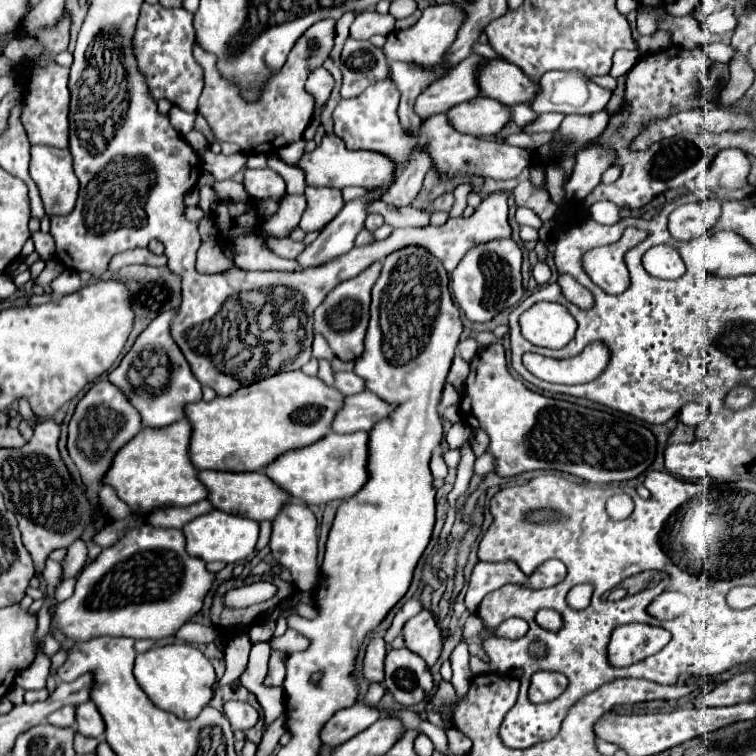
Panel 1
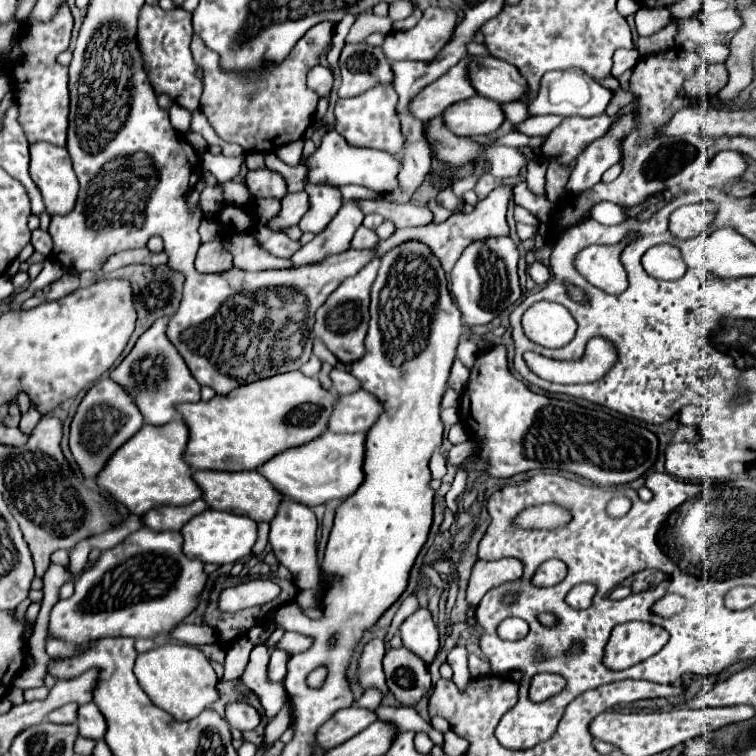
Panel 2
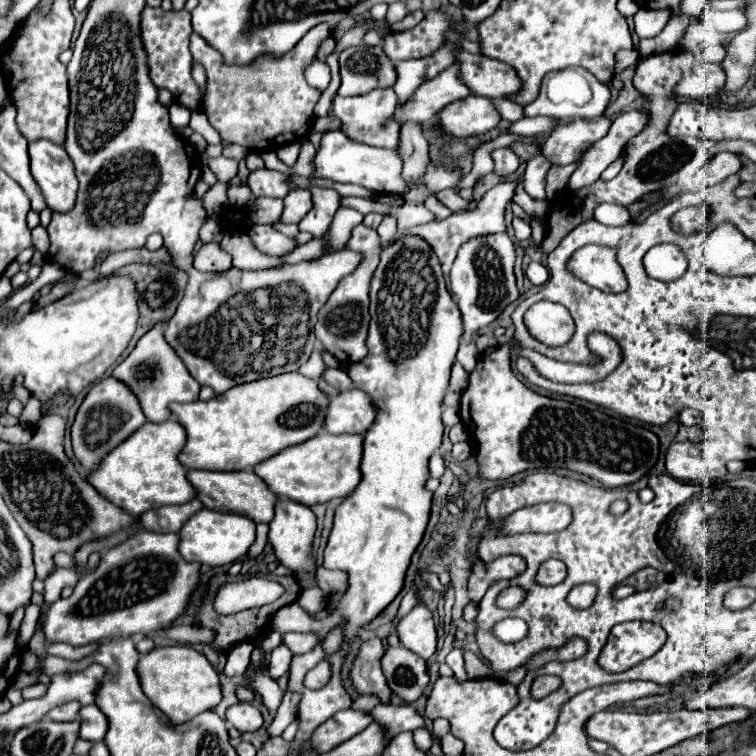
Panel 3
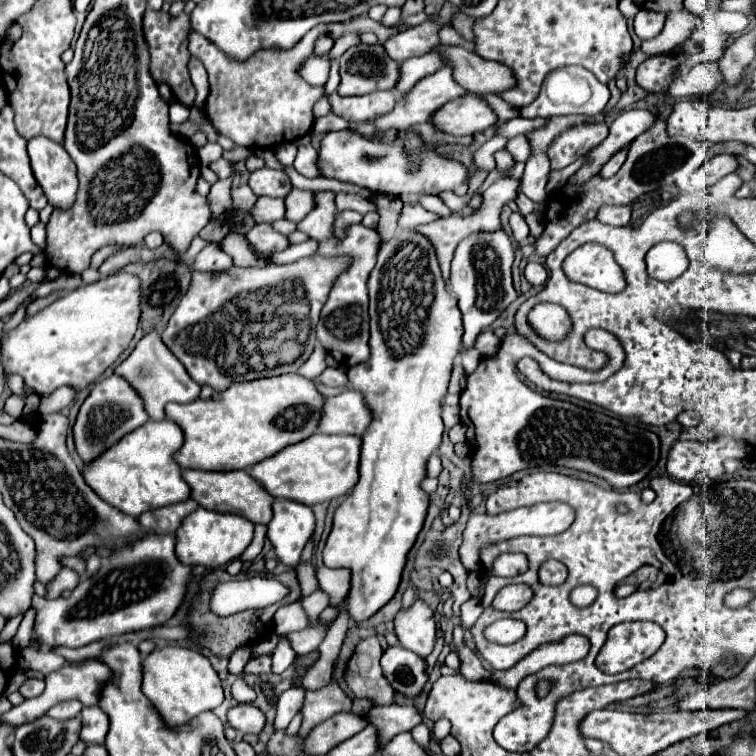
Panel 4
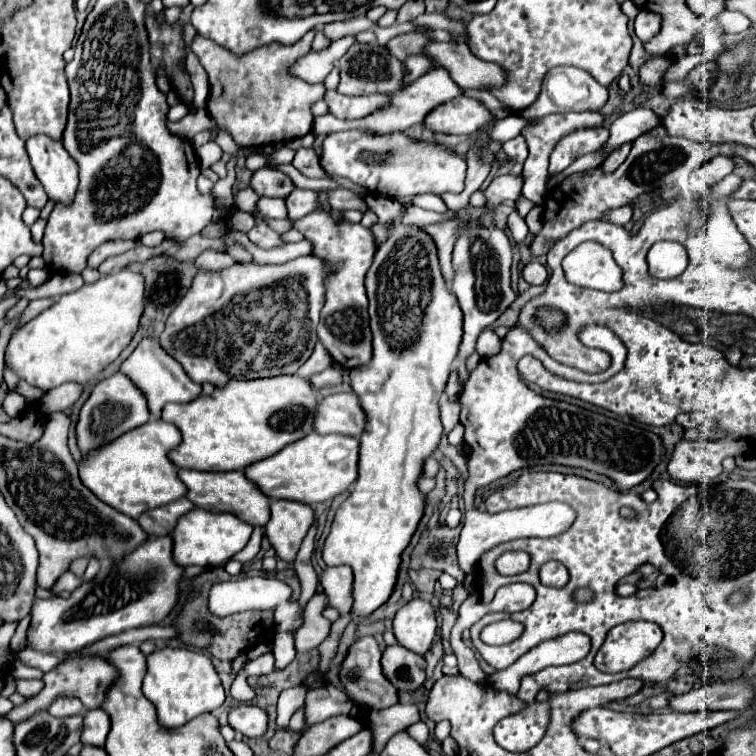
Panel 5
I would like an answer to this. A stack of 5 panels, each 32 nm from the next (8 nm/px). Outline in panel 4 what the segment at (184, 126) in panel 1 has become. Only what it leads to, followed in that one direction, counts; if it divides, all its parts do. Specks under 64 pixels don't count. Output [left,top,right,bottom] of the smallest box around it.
[169,102,190,124]

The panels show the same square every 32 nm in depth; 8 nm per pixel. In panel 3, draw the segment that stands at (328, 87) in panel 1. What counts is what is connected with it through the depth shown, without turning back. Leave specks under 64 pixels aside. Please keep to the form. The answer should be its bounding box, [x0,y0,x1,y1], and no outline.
[304,58,330,90]

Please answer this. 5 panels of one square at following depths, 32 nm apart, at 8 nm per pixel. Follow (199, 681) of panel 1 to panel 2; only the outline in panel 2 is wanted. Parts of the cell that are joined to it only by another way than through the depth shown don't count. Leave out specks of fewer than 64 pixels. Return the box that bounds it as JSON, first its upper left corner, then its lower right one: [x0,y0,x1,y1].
[134,644,218,722]

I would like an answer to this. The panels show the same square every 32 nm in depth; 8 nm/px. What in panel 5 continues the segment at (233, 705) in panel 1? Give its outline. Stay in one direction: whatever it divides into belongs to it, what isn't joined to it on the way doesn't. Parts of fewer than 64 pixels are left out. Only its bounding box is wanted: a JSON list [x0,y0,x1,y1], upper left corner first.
[228,704,268,738]

